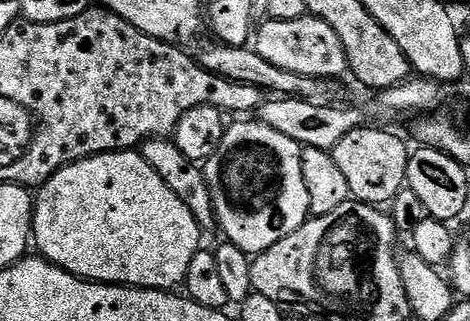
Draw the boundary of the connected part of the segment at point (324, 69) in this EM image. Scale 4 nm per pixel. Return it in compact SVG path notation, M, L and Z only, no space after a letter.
M308 16L295 20L277 20L276 22L267 20L264 23L260 30L258 27L257 33L254 35L253 49L262 58L269 60L269 64L273 64L285 72L293 72L306 78L317 78L320 80L339 78L342 74L346 75L348 73L345 48L341 48L341 40L337 36L337 32L333 32L333 28L329 28L329 24L325 24L323 18Z

